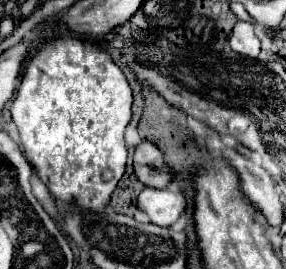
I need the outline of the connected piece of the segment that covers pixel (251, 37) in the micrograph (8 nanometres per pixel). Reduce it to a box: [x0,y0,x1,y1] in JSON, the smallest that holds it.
[229,22,261,58]

